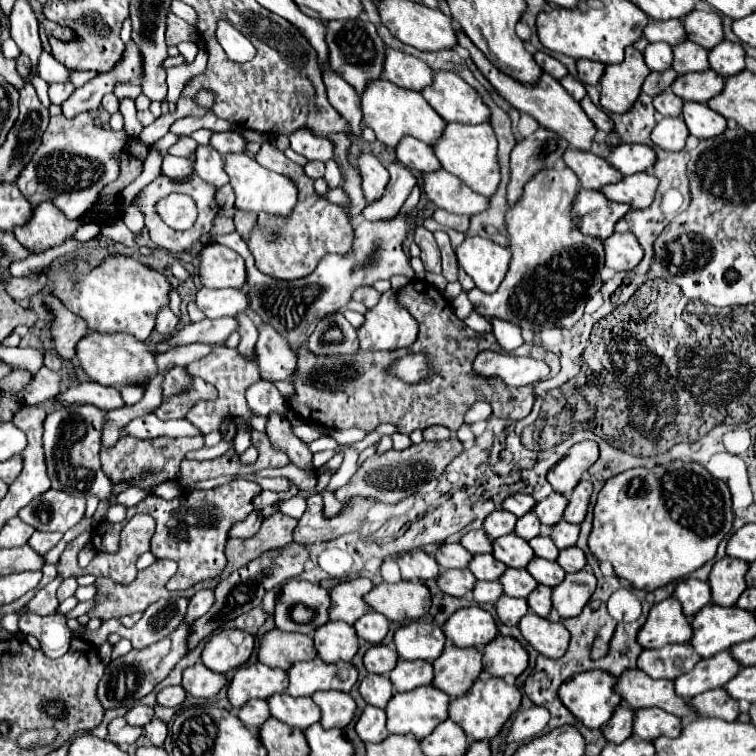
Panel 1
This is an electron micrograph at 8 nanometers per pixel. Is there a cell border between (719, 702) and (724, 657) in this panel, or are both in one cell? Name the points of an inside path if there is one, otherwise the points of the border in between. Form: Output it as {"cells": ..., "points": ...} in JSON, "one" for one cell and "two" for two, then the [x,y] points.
{"cells":"two","points":[[686,699],[694,698],[695,696],[702,694],[703,692],[708,692],[709,690],[714,690],[723,687]]}

